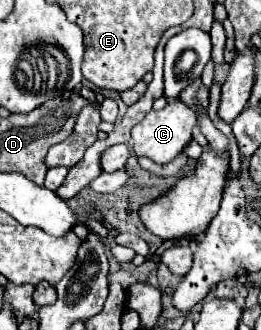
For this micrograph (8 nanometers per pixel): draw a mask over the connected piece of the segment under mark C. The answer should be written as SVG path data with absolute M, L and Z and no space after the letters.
M183 101L167 103L161 111L149 111L147 117L133 127L131 145L137 157L149 157L155 163L169 163L175 155L179 155L191 141L191 129L195 127L197 117L195 111L185 107Z

